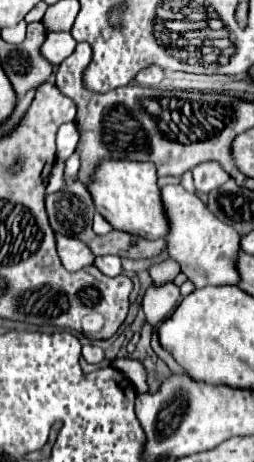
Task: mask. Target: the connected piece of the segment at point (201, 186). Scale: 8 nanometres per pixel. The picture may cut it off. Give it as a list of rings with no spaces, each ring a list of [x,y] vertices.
[[[205,162],[205,164],[199,164],[197,168],[193,168],[193,180],[195,180],[197,194],[207,194],[207,192],[219,188],[221,184],[225,184],[225,180],[229,180],[229,174],[221,168],[221,164]]]

